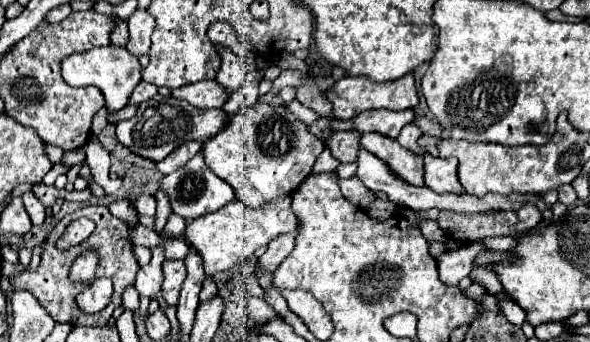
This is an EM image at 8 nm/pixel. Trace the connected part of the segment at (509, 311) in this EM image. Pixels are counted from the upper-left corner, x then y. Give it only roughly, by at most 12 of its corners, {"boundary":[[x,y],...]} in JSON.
{"boundary":[[503,292],[497,294],[505,318],[521,326],[525,312],[517,302],[505,300]]}

